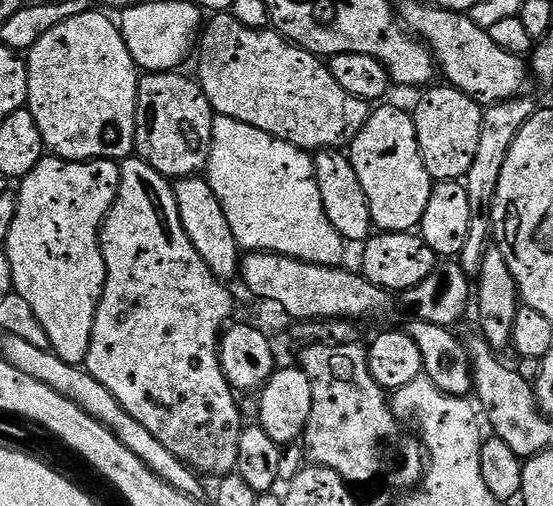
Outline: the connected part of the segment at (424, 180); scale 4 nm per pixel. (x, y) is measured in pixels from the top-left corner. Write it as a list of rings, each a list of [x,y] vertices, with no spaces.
[[[384,105],[370,112],[363,131],[348,146],[347,156],[369,200],[374,226],[382,233],[407,233],[420,226],[435,182],[423,163],[412,116],[406,110],[404,113],[393,105]]]

